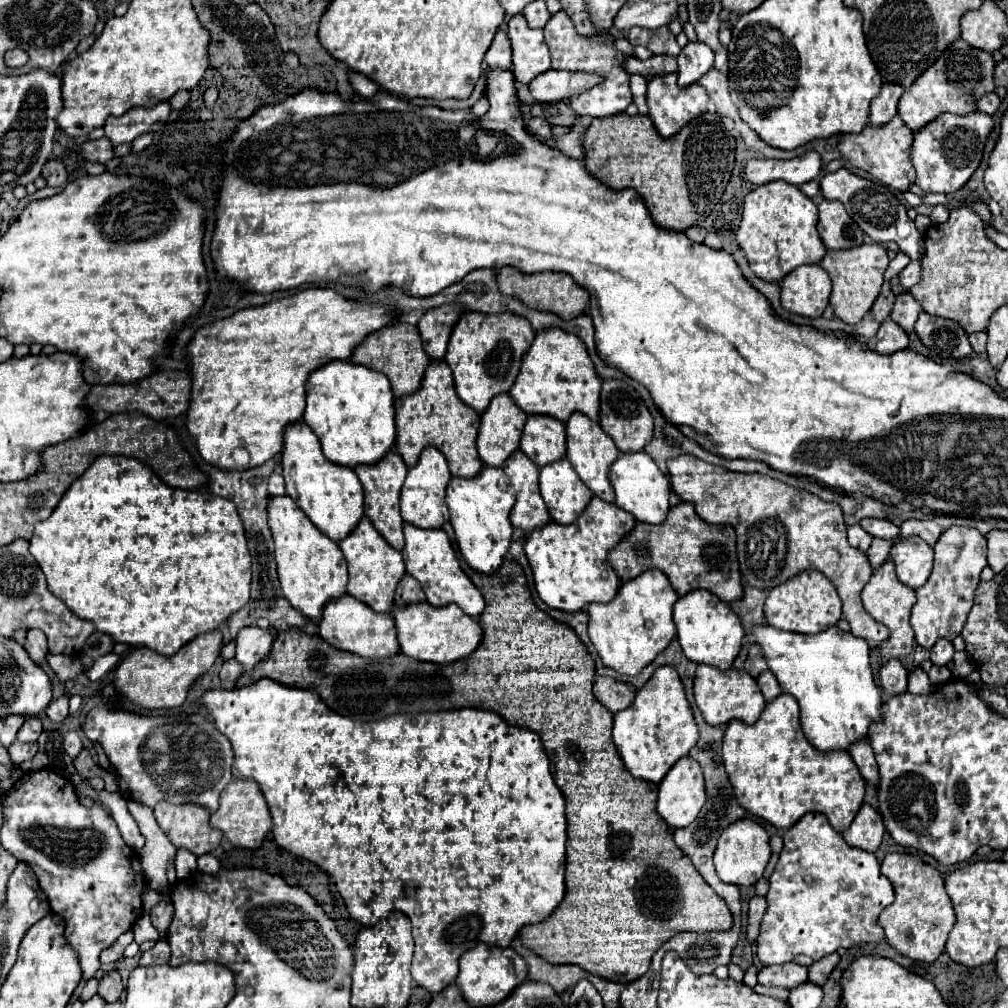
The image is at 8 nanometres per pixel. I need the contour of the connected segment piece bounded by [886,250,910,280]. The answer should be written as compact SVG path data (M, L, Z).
M900 250L900 252L896 254L896 258L890 262L888 270L886 270L886 280L890 280L892 276L896 276L896 274L898 274L898 272L900 272L900 270L902 270L902 268L908 264L908 262L910 262L910 258L908 258L908 256L906 256L906 254Z

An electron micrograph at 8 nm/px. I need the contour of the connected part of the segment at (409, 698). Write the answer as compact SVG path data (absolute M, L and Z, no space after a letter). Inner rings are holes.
M464 560L460 564L486 600L486 610L480 616L484 640L472 656L446 666L418 662L404 654L370 662L358 654L332 648L320 636L308 636L298 632L298 628L290 628L276 636L272 654L260 662L258 668L246 672L236 686L270 678L290 688L310 688L318 692L330 710L364 722L376 722L390 714L478 708L498 712L498 716L502 716L508 724L536 732L550 758L556 786L562 790L566 800L566 896L544 922L524 926L520 930L520 940L526 948L550 964L576 964L604 980L630 984L648 972L652 954L670 936L684 930L730 930L734 922L726 902L706 884L688 856L674 844L670 826L662 820L662 816L658 816L658 786L630 776L622 764L612 740L612 712L606 710L592 694L596 672L594 658L588 654L588 648L578 640L570 626L552 620L534 604L526 586L526 576L516 562L504 560L500 570L490 576L474 572Z

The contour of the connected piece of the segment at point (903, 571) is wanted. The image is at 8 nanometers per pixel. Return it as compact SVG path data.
M910 536L906 540L898 540L892 550L890 558L896 564L898 580L910 588L920 588L926 584L932 572L932 548L918 536Z

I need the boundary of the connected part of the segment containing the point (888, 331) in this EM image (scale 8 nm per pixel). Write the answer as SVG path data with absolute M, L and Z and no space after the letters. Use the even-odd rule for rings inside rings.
M884 320L880 330L878 330L878 346L876 350L880 354L894 354L898 350L908 348L908 334L894 322L894 320Z

